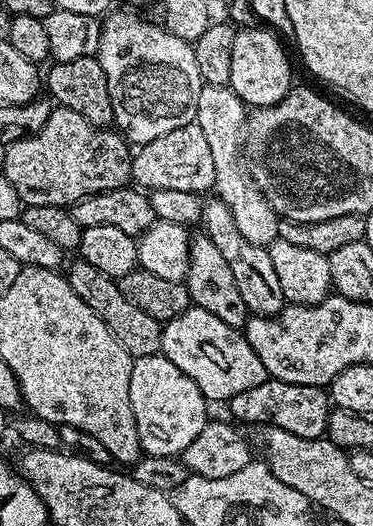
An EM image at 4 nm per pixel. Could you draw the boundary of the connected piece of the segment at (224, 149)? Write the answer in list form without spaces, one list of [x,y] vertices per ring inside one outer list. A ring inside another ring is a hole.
[[[204,84],[197,102],[196,123],[203,129],[203,137],[207,137],[207,145],[211,148],[211,157],[215,161],[215,181],[212,190],[216,198],[231,209],[231,218],[235,220],[239,233],[251,241],[251,245],[259,245],[268,249],[281,233],[282,220],[271,209],[267,197],[258,189],[256,182],[247,166],[246,156],[243,154],[245,141],[245,120],[247,118],[247,104],[244,103],[230,86]]]

